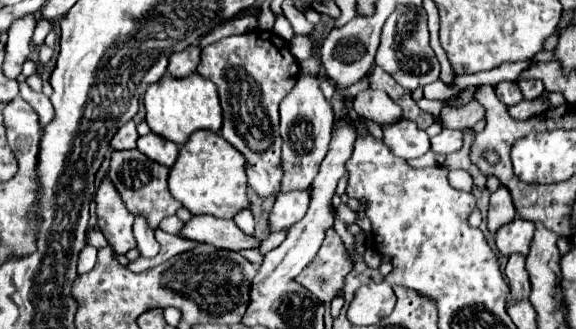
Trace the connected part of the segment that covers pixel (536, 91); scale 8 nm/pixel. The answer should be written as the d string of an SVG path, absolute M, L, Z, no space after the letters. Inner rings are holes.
M519 80L517 84L519 84L525 100L535 100L545 90L545 86L543 86L541 80Z

